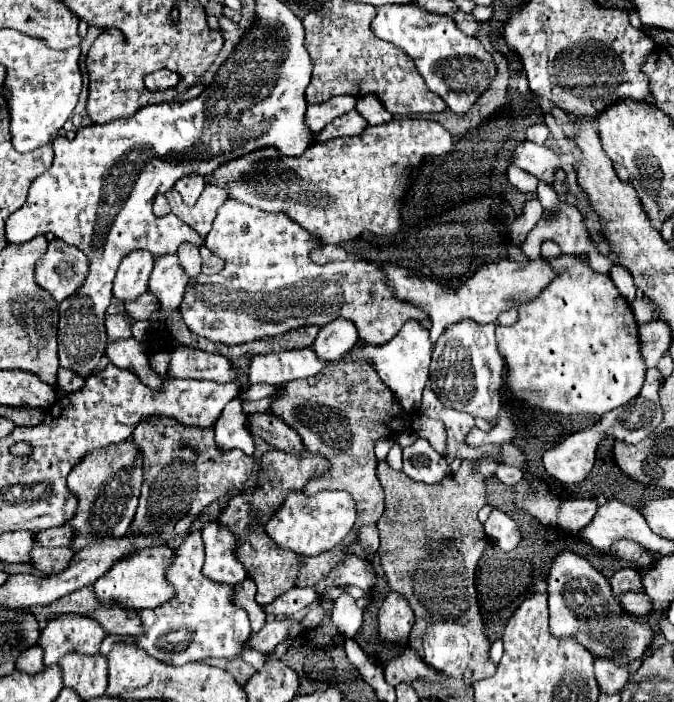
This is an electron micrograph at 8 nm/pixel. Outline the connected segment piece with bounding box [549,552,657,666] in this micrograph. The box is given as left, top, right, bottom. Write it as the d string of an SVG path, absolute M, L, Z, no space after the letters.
M571 552L559 554L555 558L555 562L551 564L551 570L549 570L549 616L551 616L549 618L549 632L555 638L571 636L579 644L583 644L595 658L599 658L599 660L601 658L609 658L609 660L613 658L613 662L617 660L619 666L637 664L651 650L651 644L653 644L653 640L657 636L657 632L649 624L647 616L639 616L639 618L631 620L629 614L625 612L625 608L613 596L609 580L599 570L595 570L585 558L581 558L577 554L571 554Z

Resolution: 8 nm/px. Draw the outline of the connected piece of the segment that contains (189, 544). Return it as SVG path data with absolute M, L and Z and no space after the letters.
M195 530L183 546L175 552L175 562L169 566L169 580L177 588L177 596L169 602L165 602L161 608L155 610L139 610L139 616L145 626L143 636L107 636L101 644L101 652L107 654L115 642L139 642L143 650L147 650L149 656L181 666L187 662L201 662L209 658L235 658L241 656L251 666L261 668L261 654L251 648L249 636L249 616L245 610L237 608L233 602L235 586L215 582L207 576L203 576L203 556L201 556L201 534Z

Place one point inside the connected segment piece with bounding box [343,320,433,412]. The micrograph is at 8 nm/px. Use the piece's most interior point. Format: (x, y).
(403, 363)

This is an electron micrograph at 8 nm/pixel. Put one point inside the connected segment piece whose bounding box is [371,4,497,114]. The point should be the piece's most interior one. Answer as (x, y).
(456, 66)

